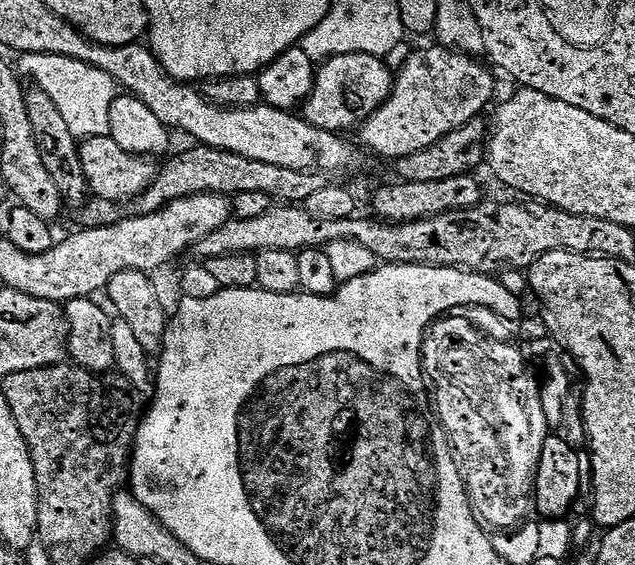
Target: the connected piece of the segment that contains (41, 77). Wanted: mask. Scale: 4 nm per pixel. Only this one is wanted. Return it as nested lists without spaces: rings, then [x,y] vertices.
[[[23,54],[20,55],[19,61],[21,61],[20,73],[26,79],[34,78],[37,81],[34,83],[39,89],[47,92],[51,100],[55,100],[55,108],[59,108],[59,112],[63,112],[63,116],[69,119],[70,126],[108,127],[111,104],[119,96],[119,87],[114,78],[107,76],[107,72],[86,62],[54,54]]]

